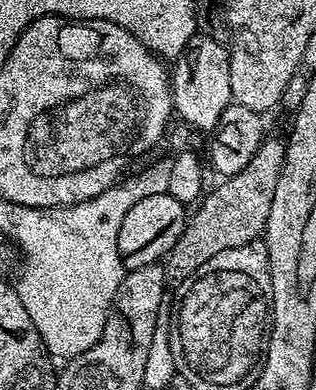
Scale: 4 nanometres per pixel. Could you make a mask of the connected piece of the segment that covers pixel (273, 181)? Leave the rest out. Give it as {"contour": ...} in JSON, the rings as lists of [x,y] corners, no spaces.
{"contour":[[[263,138],[251,161],[247,161],[239,173],[221,181],[213,192],[210,190],[196,204],[197,212],[188,216],[179,241],[175,241],[163,260],[166,280],[187,279],[197,273],[203,261],[211,261],[215,253],[223,253],[223,249],[235,249],[262,238],[271,213],[271,201],[275,201],[275,185],[279,185],[279,173],[285,164],[286,146],[284,138]]]}

